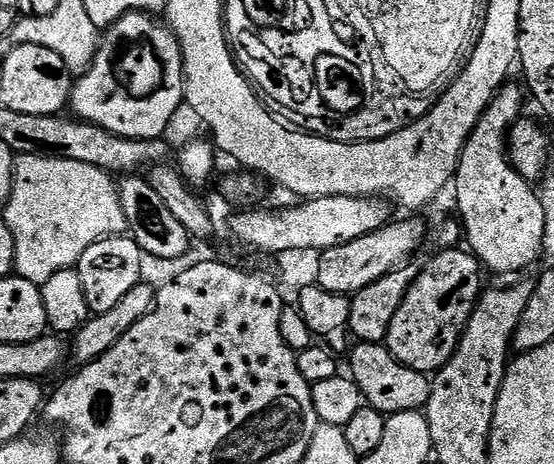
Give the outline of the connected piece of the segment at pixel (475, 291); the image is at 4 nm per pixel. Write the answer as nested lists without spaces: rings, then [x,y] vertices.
[[[442,250],[438,256],[433,258],[432,265],[421,276],[417,275],[413,279],[402,306],[398,306],[398,314],[394,314],[394,322],[390,322],[386,341],[388,351],[398,362],[414,369],[415,372],[435,374],[451,358],[480,300],[480,293],[485,287],[486,281],[480,277],[480,272],[482,273],[480,261],[472,255],[471,251],[460,251]]]

